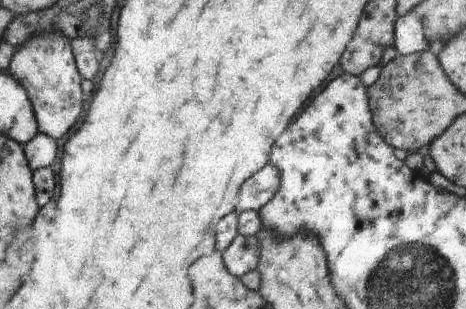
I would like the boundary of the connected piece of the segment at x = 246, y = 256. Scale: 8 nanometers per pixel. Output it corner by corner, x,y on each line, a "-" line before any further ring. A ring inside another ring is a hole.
240,233
230,246
228,251
224,252
227,266
233,274
243,278
248,272
258,269
259,265
259,238

